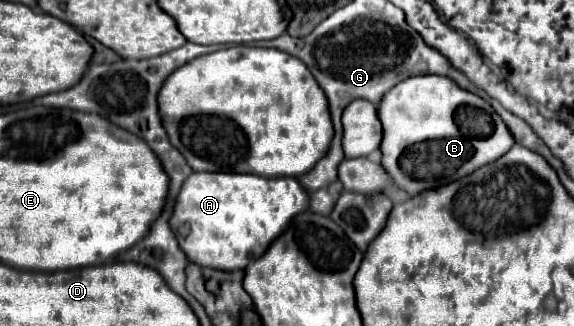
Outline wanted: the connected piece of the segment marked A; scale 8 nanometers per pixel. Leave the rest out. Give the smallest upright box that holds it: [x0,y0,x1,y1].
[173,173,309,271]

